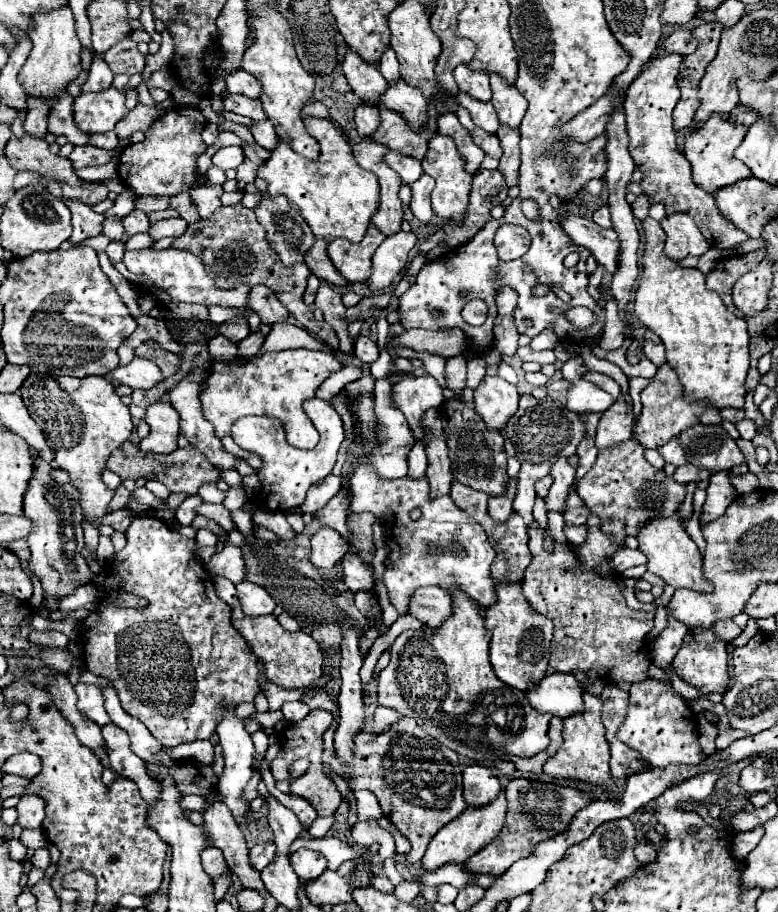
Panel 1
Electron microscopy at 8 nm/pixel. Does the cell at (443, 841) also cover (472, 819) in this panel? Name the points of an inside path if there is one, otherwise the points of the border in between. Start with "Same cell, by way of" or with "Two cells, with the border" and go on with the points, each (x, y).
Same cell, by way of (458, 828)

